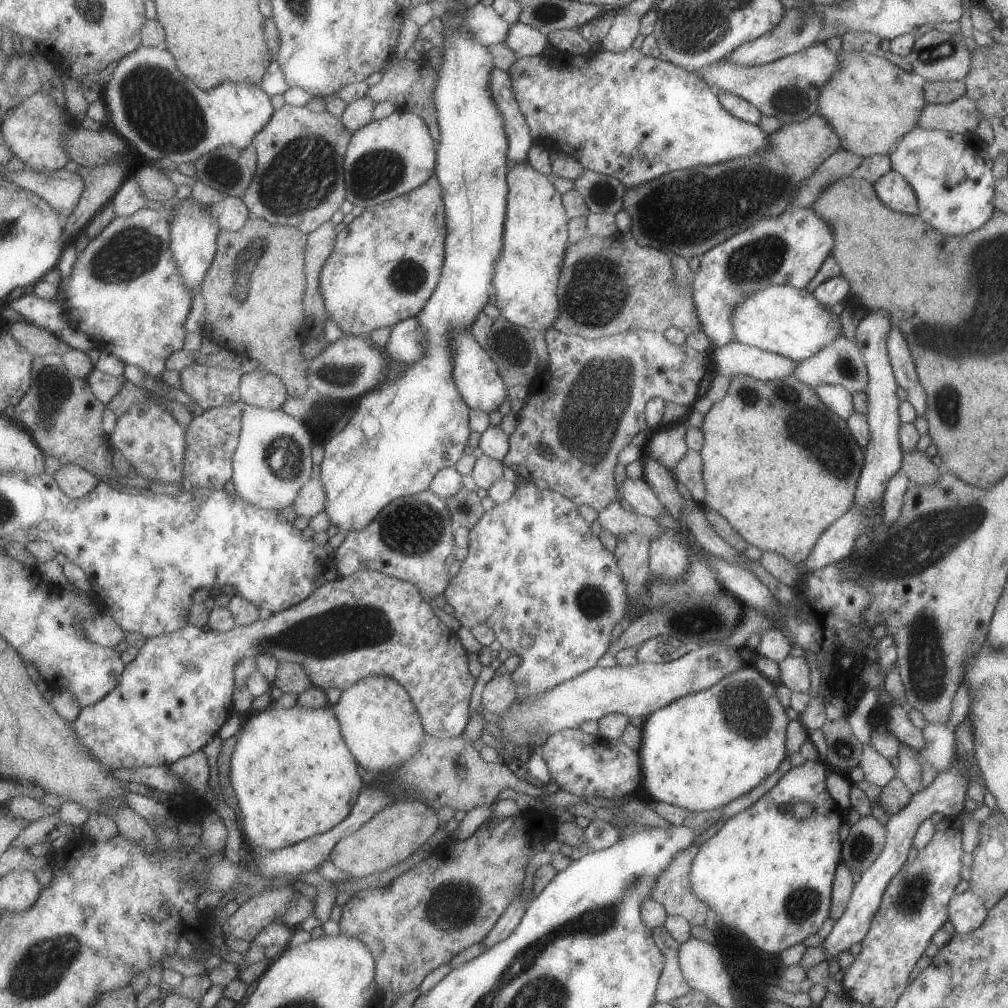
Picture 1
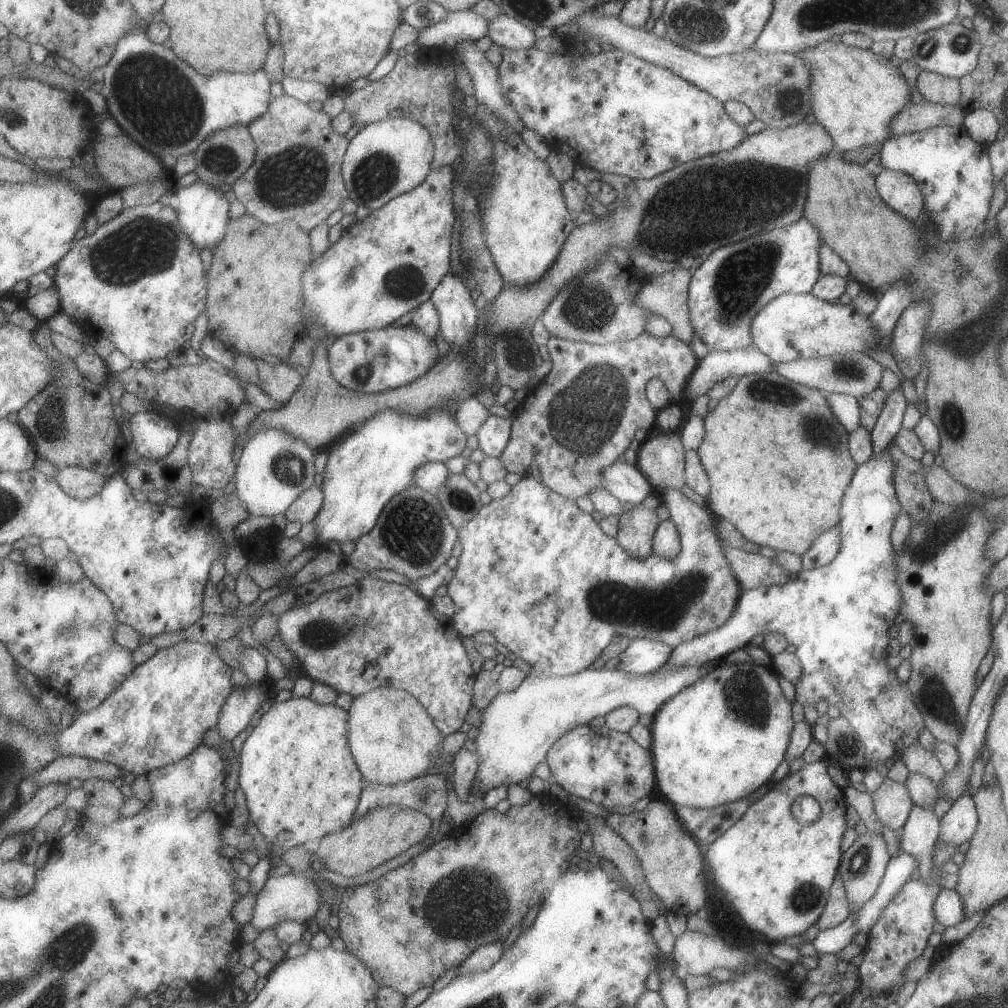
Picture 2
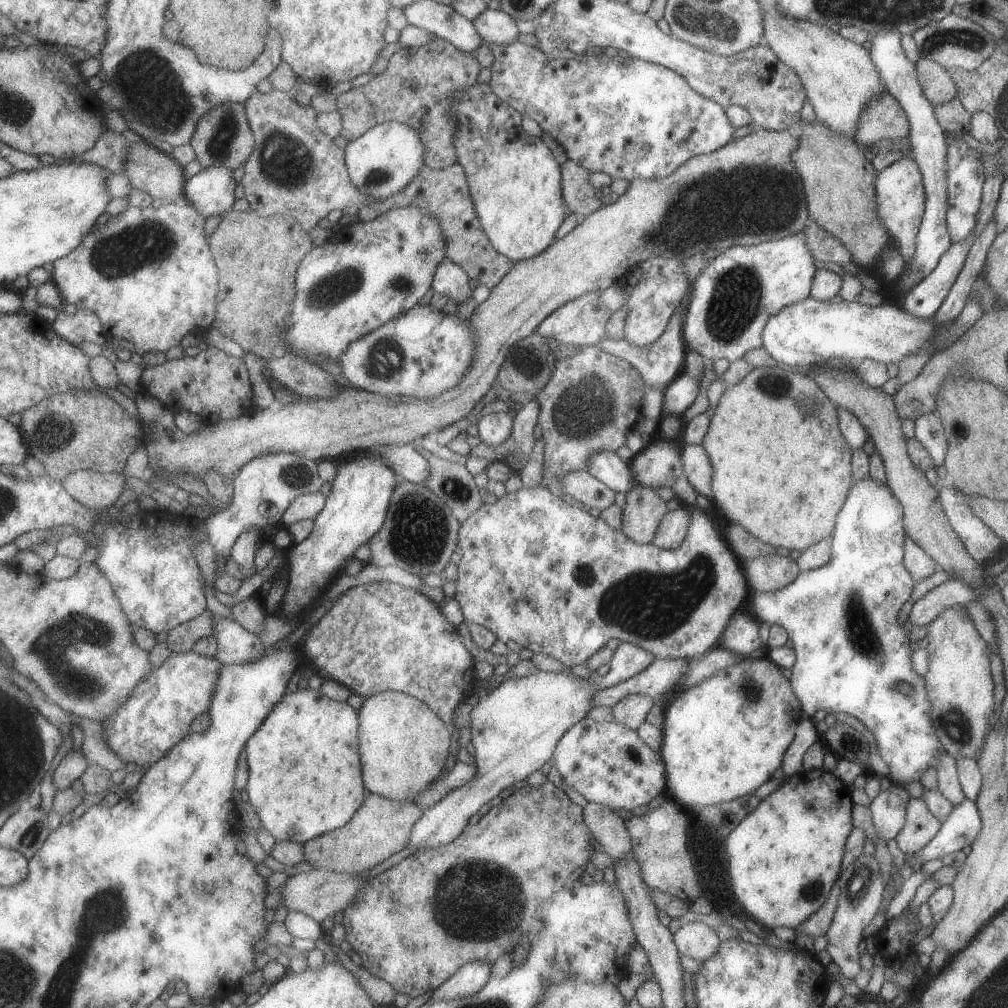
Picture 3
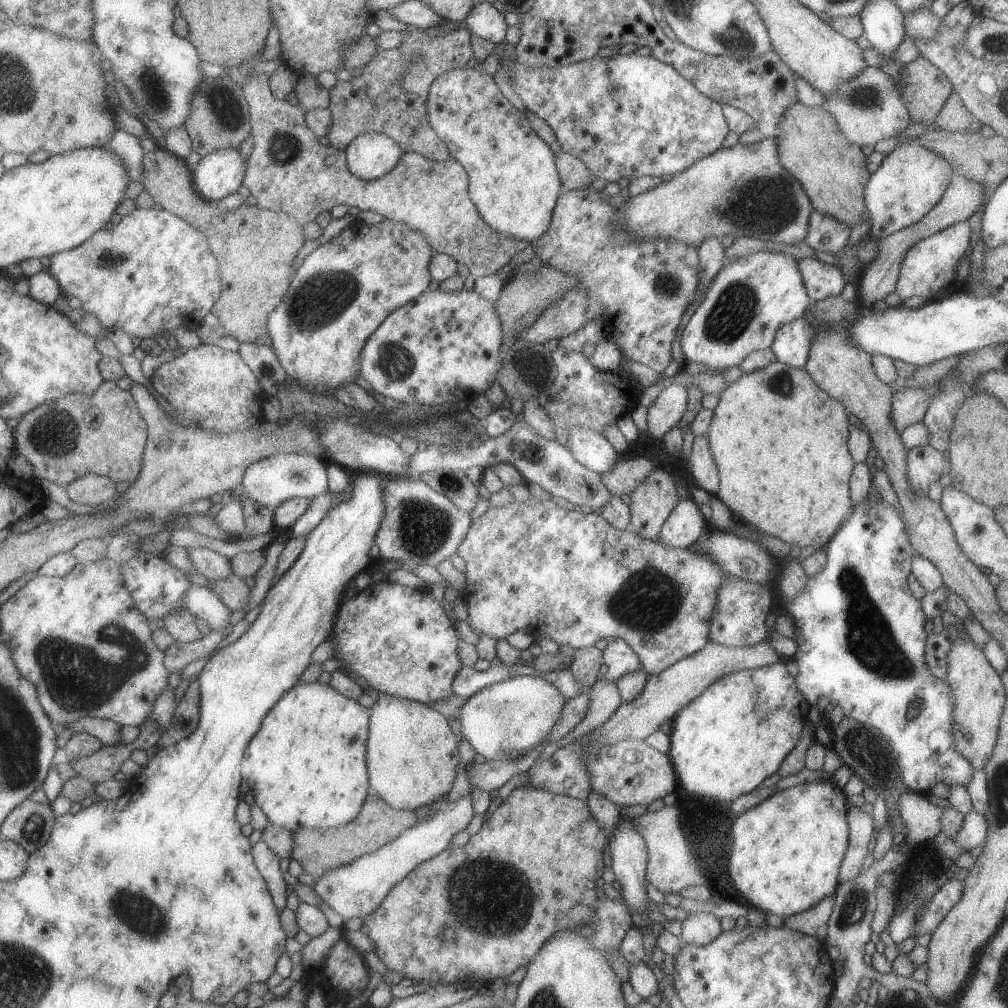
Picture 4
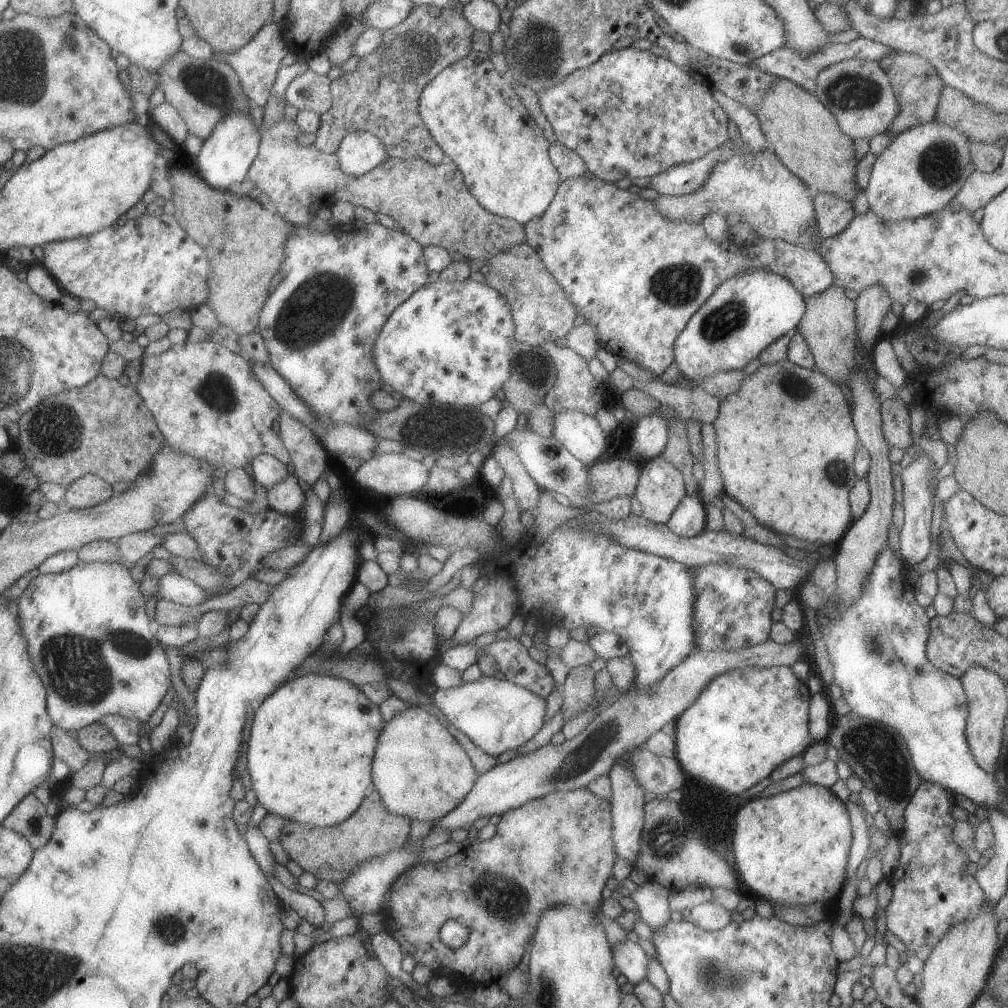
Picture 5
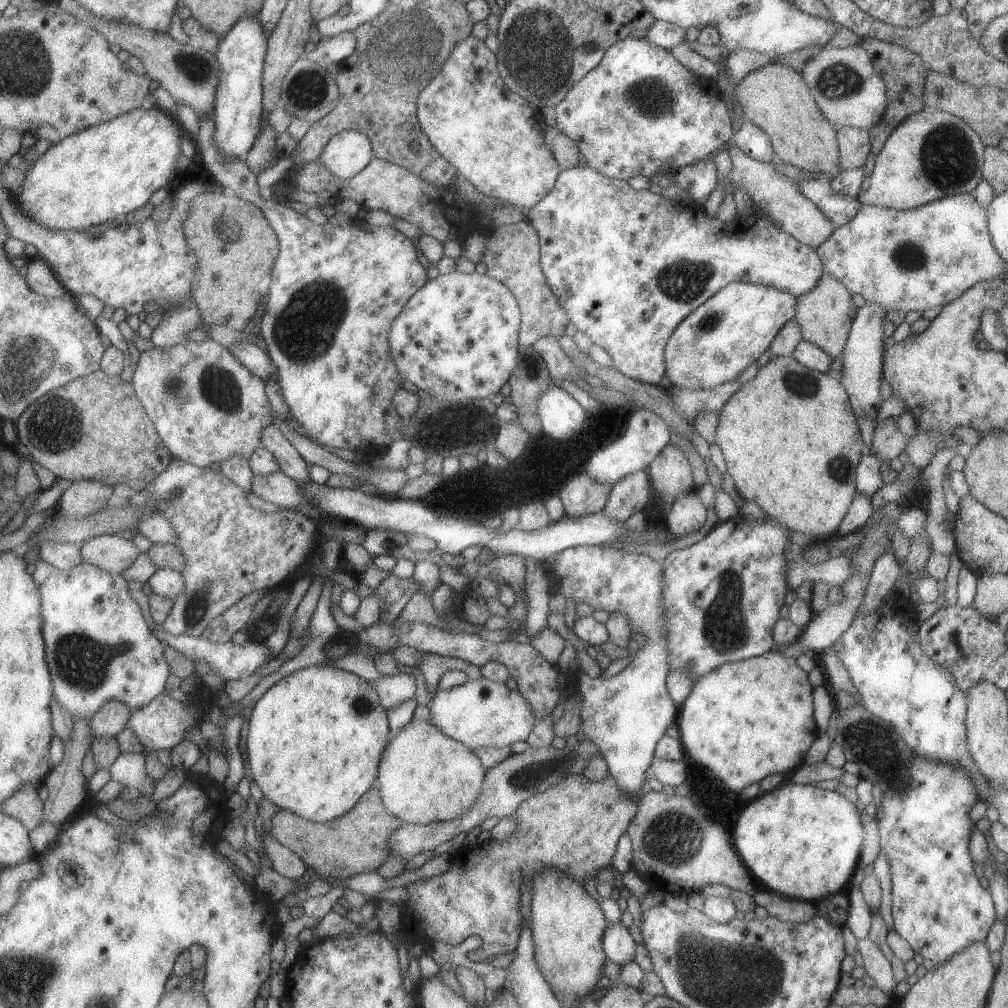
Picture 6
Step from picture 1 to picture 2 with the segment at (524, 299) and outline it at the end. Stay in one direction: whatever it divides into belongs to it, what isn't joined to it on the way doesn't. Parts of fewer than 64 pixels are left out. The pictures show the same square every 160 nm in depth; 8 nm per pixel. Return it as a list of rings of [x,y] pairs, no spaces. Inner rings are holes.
[[[474,106],[473,115],[477,124],[485,124],[489,134],[493,136],[493,144],[496,145],[495,172],[497,178],[493,188],[489,188],[482,201],[481,217],[485,220],[485,231],[489,250],[493,254],[495,264],[504,277],[505,286],[515,286],[515,288],[529,288],[531,284],[539,284],[545,280],[545,276],[551,272],[557,260],[560,259],[561,252],[564,251],[565,244],[575,230],[575,215],[568,208],[564,186],[554,176],[547,159],[541,160],[521,138],[521,134],[507,126],[503,118],[499,118],[491,108],[487,106]]]

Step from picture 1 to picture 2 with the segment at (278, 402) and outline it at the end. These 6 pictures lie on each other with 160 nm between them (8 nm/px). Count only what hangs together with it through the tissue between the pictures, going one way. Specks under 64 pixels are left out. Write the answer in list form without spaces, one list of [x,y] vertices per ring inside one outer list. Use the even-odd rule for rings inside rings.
[[[255,357],[254,360],[259,366],[259,378],[261,384],[257,384],[265,394],[275,398],[277,402],[287,404],[295,395],[299,386],[303,384],[304,370],[295,365],[269,364],[263,358]]]

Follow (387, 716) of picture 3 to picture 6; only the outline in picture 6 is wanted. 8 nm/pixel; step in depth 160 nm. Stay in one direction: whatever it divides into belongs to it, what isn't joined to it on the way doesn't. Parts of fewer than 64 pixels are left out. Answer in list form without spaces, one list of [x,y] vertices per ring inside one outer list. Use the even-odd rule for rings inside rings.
[[[415,717],[392,738],[380,762],[379,787],[384,805],[391,813],[412,825],[430,825],[450,821],[467,812],[481,796],[488,768],[480,756],[469,746],[447,736],[429,720],[420,721]]]

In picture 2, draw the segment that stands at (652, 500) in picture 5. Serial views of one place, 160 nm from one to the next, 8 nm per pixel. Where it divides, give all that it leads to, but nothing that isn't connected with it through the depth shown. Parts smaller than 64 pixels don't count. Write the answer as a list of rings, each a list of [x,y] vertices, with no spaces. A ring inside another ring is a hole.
[[[635,504],[618,517],[616,543],[632,558],[647,558],[652,555],[652,537],[659,522],[654,510]]]

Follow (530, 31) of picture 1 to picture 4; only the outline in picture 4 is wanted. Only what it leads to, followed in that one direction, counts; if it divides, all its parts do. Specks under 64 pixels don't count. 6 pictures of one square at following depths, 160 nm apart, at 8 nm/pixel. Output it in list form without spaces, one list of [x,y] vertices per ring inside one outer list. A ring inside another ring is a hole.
[[[477,3],[465,20],[468,28],[479,36],[496,44],[503,42],[509,30],[504,12],[499,12],[493,3]]]

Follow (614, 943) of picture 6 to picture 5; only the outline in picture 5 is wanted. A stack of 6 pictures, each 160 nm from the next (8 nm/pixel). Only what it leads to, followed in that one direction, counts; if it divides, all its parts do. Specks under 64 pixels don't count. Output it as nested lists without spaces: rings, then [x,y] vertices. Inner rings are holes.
[[[626,939],[615,944],[612,949],[612,963],[625,976],[627,982],[634,985],[645,979],[650,959],[645,955],[639,943]]]

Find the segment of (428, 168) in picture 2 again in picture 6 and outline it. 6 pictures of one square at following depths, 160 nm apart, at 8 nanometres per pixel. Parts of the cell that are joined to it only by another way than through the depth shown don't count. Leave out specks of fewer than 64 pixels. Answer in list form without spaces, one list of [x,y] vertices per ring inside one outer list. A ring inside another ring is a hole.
[[[360,130],[336,134],[327,144],[319,160],[342,179],[350,179],[364,171],[375,158],[372,140]]]

